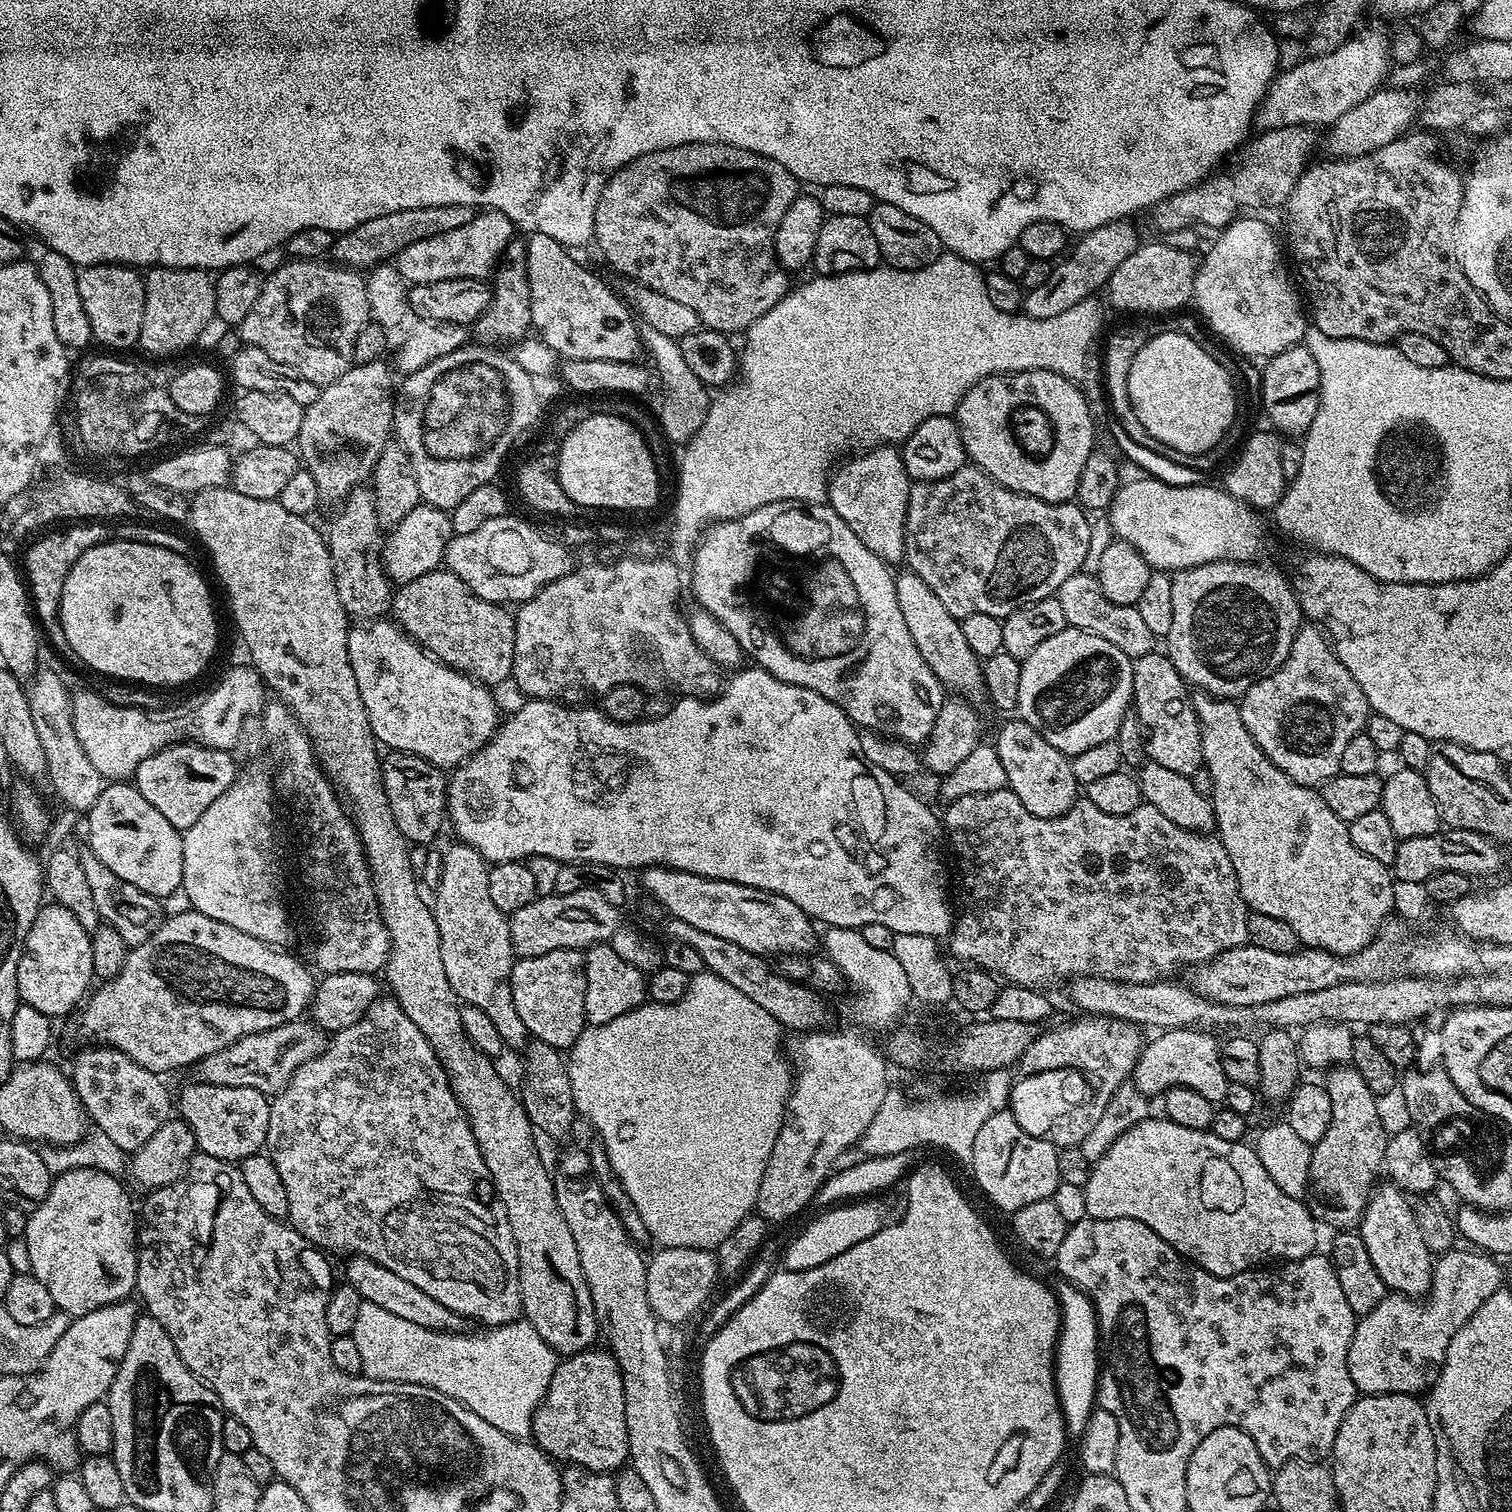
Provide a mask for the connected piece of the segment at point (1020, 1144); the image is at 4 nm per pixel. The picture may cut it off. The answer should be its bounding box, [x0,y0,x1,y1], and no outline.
[970,1110,1060,1214]

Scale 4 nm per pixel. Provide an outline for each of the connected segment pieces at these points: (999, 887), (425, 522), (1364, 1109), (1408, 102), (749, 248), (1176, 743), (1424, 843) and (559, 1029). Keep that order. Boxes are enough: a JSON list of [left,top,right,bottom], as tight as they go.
[[942,787,1250,986],[382,502,454,586],[1308,1066,1389,1230],[1327,86,1421,158],[594,144,798,334],[1132,650,1204,778],[1390,828,1501,885],[508,949,586,1050]]

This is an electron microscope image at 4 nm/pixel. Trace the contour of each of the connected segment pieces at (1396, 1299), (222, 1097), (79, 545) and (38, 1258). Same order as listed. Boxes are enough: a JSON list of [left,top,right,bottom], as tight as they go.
[[1348,1250,1504,1394],[178,1083,269,1162],[22,522,110,645],[22,1168,138,1318]]

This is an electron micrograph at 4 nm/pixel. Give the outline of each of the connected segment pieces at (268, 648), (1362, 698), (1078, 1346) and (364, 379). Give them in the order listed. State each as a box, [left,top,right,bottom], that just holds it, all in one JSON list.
[[190,486,598,1357],[1238,626,1370,786],[1054,1282,1098,1438],[299,360,394,446]]

